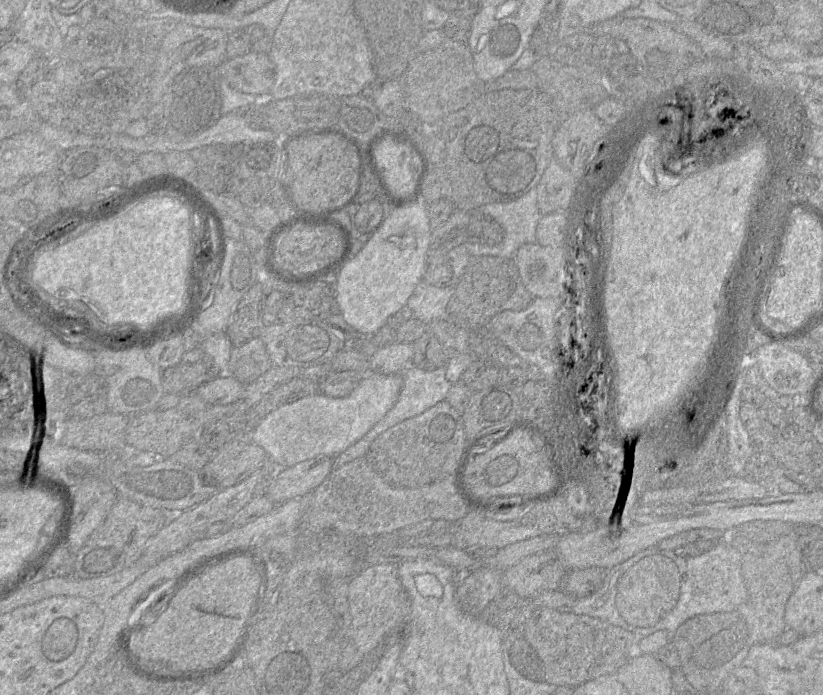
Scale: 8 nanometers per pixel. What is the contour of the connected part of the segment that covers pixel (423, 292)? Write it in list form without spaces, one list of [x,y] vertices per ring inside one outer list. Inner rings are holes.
[[[424,281],[420,282],[407,301],[413,318],[426,325],[436,320],[447,320],[447,305],[454,295],[454,285],[437,287]]]

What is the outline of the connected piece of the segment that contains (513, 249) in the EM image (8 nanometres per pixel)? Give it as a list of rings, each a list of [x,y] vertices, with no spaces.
[[[536,187],[511,202],[490,203],[478,210],[496,220],[504,228],[505,238],[495,246],[466,241],[465,247],[472,256],[498,256],[516,260],[520,246],[537,242],[536,228],[542,214],[538,208]]]

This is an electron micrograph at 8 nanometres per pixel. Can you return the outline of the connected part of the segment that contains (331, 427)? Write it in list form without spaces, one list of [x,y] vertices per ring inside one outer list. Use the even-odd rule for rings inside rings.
[[[366,373],[355,389],[345,397],[330,397],[314,393],[283,404],[263,417],[250,432],[250,441],[262,447],[277,468],[293,466],[304,460],[326,456],[335,458],[366,435],[395,405],[403,379],[400,373]]]

